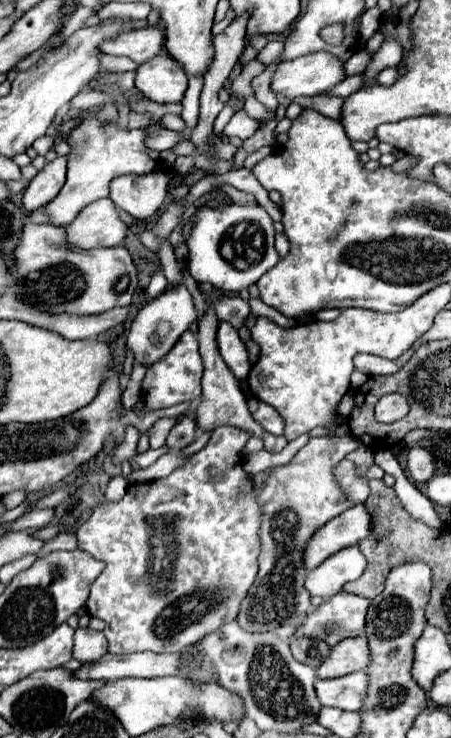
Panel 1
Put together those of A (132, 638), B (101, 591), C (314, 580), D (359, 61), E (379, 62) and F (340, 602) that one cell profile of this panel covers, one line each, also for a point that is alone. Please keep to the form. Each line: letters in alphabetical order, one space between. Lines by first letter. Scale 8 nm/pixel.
A B
C
D
E
F

